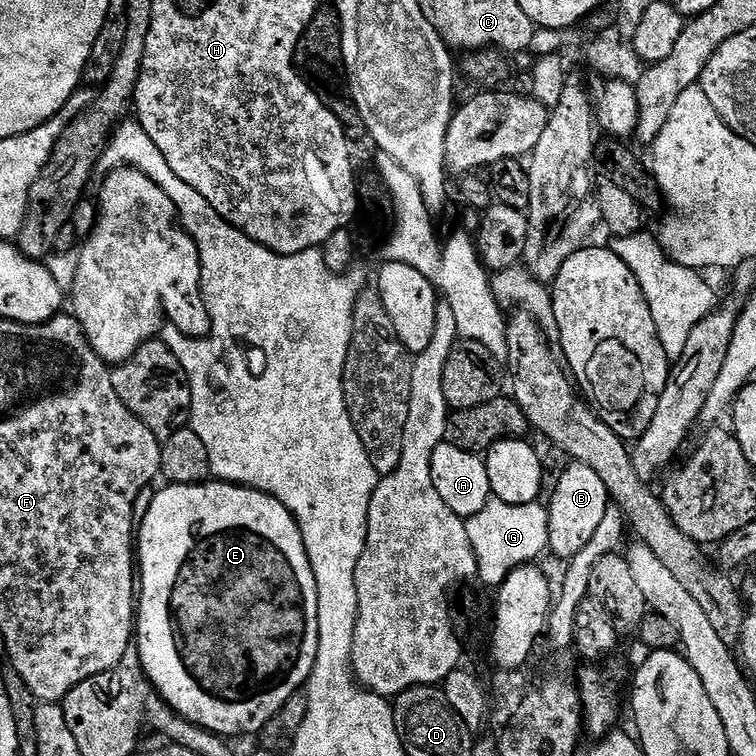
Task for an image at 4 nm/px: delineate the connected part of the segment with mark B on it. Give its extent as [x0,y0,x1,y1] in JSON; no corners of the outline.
[547,462,610,562]

